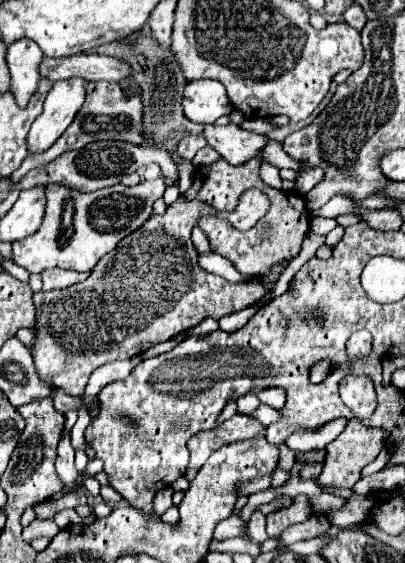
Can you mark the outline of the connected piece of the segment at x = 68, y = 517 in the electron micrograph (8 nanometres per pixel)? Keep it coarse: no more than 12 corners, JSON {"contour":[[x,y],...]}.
{"contour":[[62,510],[54,516],[58,528],[66,524],[90,524],[94,518],[80,518],[76,510]]}

